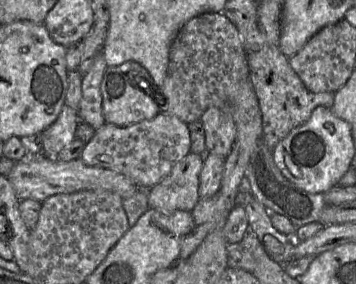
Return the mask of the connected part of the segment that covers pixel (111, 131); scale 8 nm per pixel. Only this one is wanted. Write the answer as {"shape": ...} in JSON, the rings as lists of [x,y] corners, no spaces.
{"shape":[[[160,113],[130,126],[105,123],[84,147],[80,159],[88,166],[101,167],[128,177],[139,189],[150,189],[191,152],[190,131],[178,117]]]}

